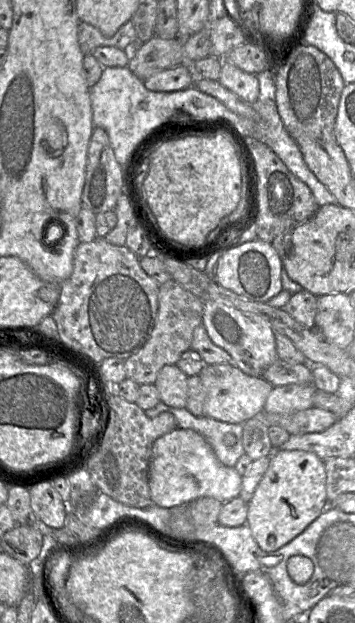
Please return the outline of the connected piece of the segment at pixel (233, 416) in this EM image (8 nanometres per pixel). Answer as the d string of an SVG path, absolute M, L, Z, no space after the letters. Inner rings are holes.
M205 365L199 373L205 392L204 415L217 421L243 424L264 411L264 405L273 386L261 377L243 373L237 366Z

